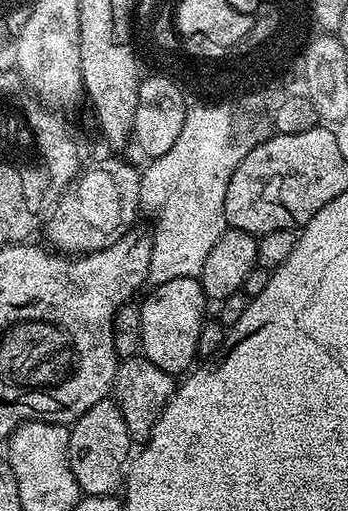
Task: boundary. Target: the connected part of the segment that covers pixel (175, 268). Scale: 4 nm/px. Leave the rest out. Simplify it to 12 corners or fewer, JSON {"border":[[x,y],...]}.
{"border":[[222,104],[192,105],[139,184],[146,277],[198,278],[255,146]]}

